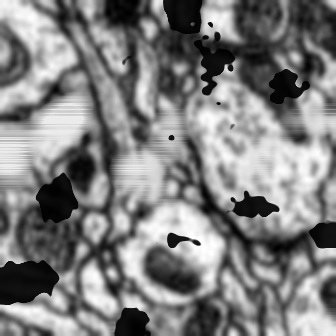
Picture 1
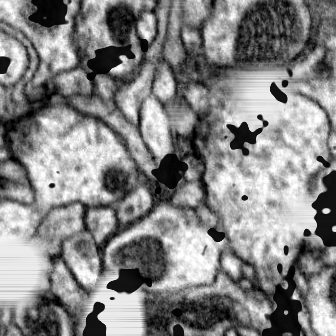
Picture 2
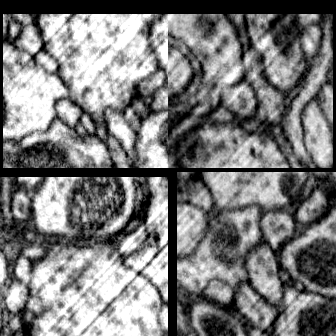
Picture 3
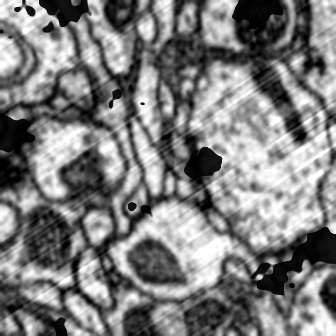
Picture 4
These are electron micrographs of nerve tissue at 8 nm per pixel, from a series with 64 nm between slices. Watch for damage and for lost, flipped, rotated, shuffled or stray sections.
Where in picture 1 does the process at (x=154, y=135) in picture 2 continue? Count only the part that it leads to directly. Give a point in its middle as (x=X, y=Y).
(x=148, y=66)

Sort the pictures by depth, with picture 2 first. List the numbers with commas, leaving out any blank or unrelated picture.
2, 3, 4, 1

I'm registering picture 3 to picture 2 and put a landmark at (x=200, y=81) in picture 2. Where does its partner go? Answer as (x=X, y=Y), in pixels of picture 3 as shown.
(x=31, y=258)

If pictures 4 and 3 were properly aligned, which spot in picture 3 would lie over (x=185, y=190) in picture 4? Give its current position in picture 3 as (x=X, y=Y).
(x=20, y=35)

